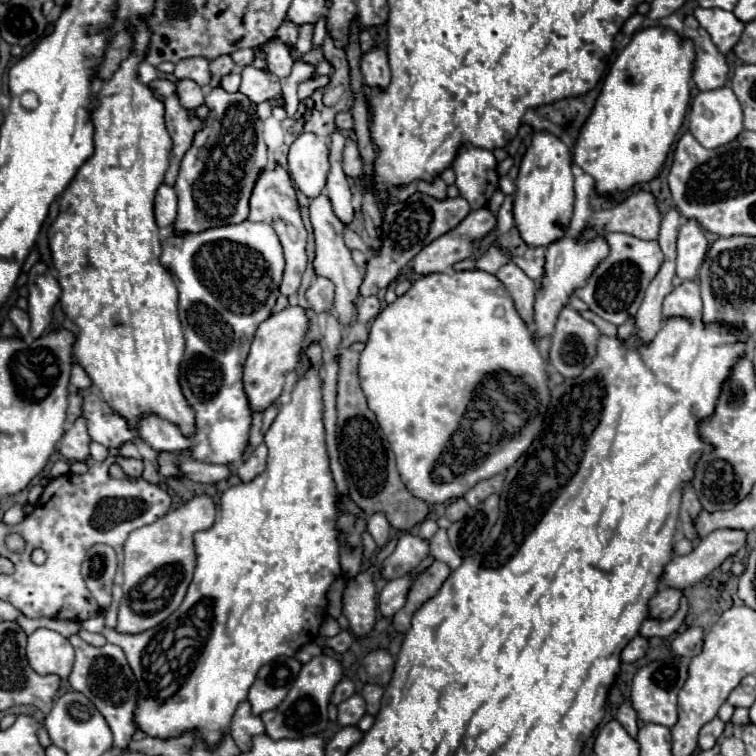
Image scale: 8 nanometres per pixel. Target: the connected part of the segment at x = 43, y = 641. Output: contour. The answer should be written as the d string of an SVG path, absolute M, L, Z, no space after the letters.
M38 629L28 637L26 657L30 667L40 675L56 673L66 679L72 671L74 649L66 637L50 629Z

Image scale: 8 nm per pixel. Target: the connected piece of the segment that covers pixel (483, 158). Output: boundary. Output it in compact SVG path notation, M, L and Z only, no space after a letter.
M464 145L454 159L456 187L472 209L486 207L498 189L498 161L492 151Z

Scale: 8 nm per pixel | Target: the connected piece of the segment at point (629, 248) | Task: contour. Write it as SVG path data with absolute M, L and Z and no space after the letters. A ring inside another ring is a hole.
M604 233L604 239L610 247L608 257L600 261L586 285L576 289L574 295L580 297L602 319L614 325L622 325L636 313L634 309L640 301L640 293L658 273L664 255L658 241L640 241L638 237L628 237L628 233Z

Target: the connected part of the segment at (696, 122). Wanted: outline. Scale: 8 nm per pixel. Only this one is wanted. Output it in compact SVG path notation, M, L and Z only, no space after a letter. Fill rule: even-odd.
M730 87L698 93L690 109L690 133L706 149L736 139L742 131L742 107Z

